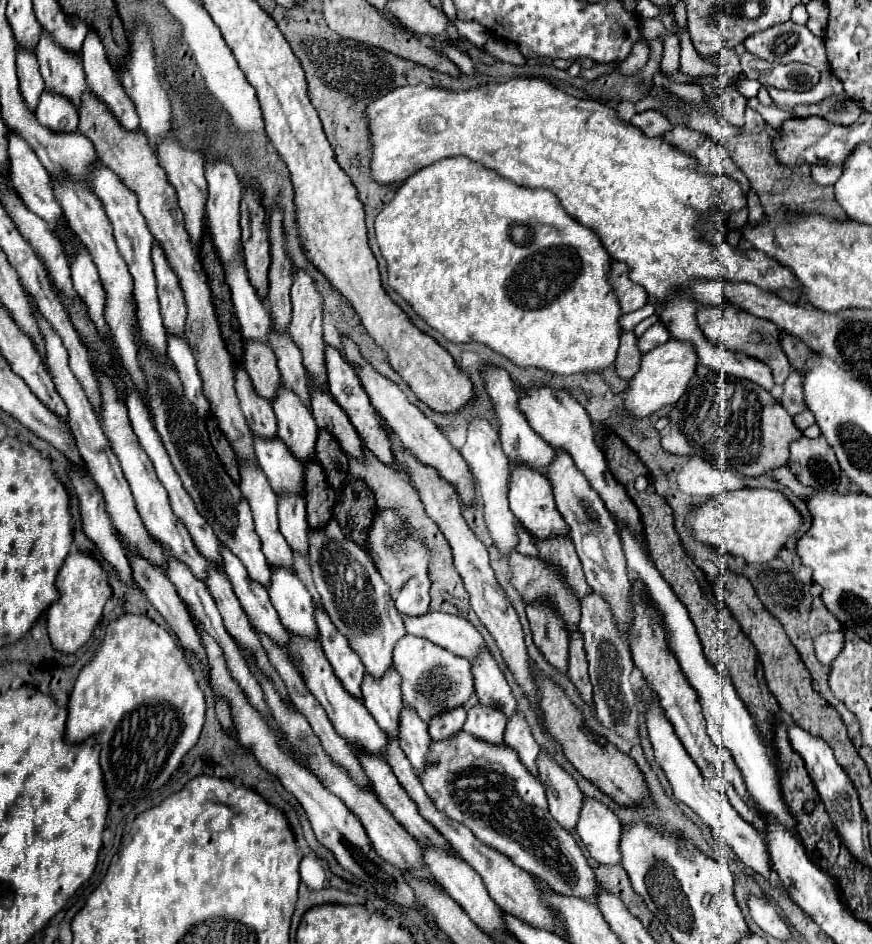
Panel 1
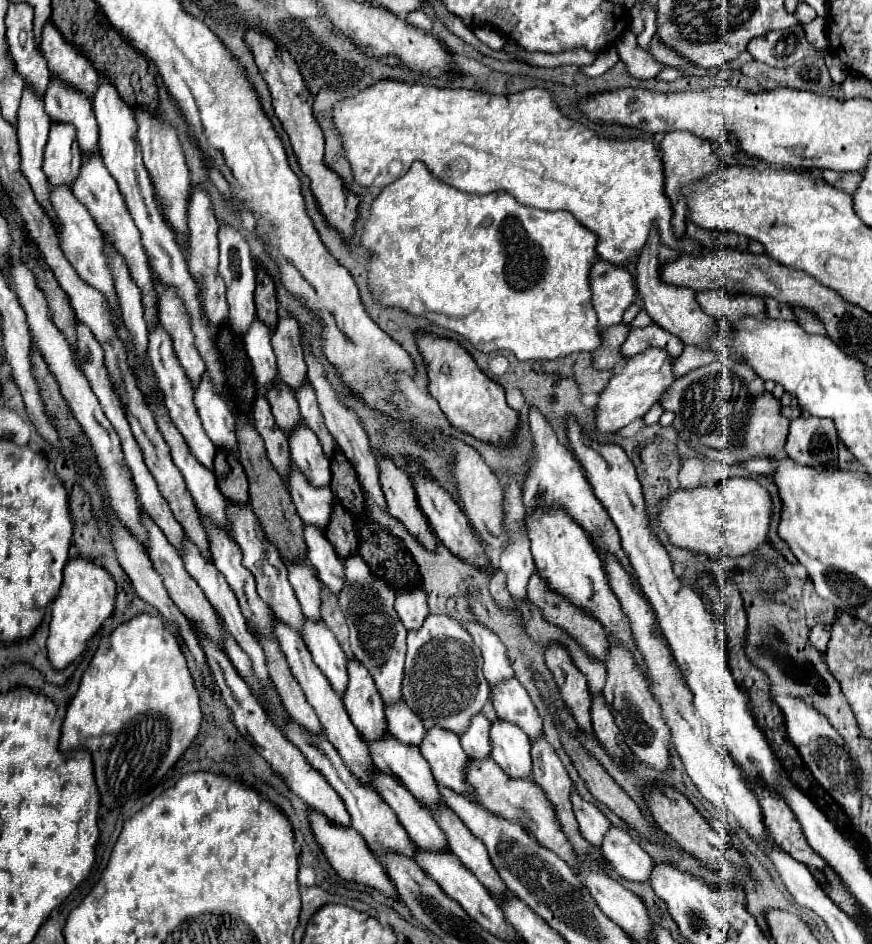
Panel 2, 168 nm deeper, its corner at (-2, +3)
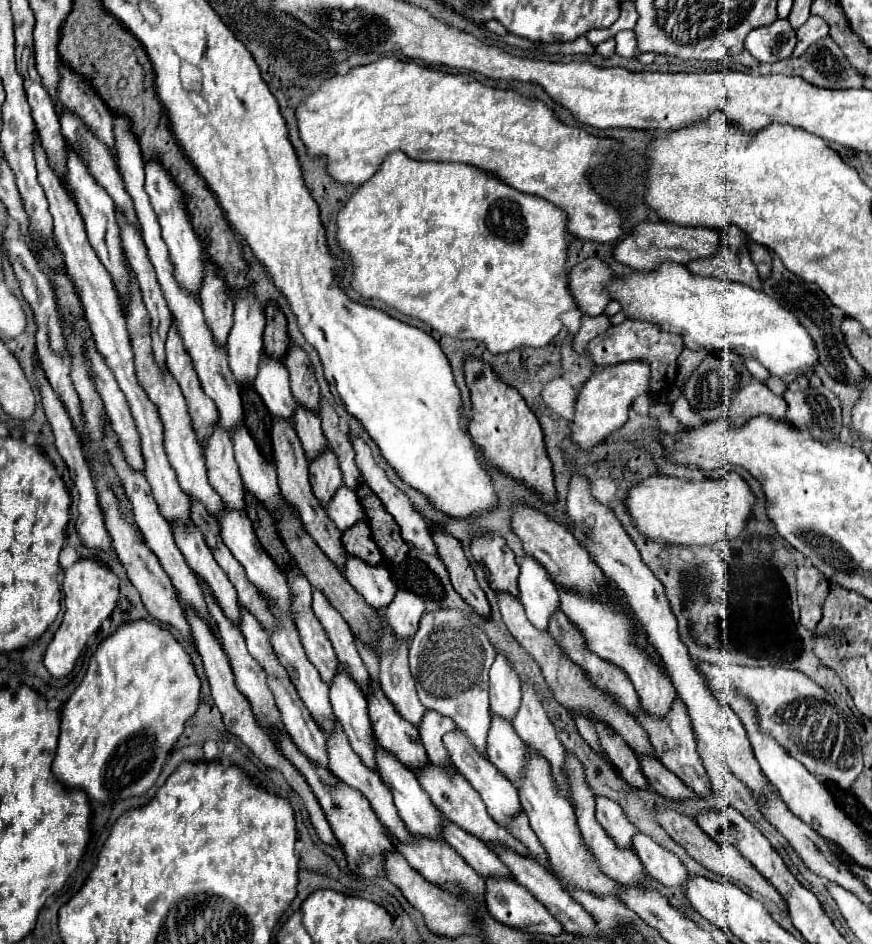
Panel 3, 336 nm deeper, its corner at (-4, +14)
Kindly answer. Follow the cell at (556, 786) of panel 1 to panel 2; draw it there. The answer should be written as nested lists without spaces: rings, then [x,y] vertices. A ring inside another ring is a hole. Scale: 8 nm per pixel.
[[[572,791],[572,805],[574,805],[578,825],[580,825],[580,833],[592,845],[600,847],[604,841],[604,833],[608,833],[610,829],[610,821],[602,815],[602,811],[594,803],[584,801],[576,791]]]

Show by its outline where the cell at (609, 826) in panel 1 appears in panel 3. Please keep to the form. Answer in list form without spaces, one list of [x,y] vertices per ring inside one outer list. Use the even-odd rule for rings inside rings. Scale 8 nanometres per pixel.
[[[636,832],[632,836],[632,850],[640,858],[646,874],[664,886],[684,886],[688,872],[670,850],[658,846],[650,836]]]

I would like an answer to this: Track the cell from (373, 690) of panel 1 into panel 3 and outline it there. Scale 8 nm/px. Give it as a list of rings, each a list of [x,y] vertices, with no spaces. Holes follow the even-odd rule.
[[[426,710],[426,714],[422,716],[422,722],[416,726],[420,732],[420,740],[426,748],[426,754],[430,758],[432,764],[450,764],[448,754],[444,750],[442,744],[442,736],[450,730],[456,728],[454,722],[450,722],[450,718],[434,712],[434,710]]]

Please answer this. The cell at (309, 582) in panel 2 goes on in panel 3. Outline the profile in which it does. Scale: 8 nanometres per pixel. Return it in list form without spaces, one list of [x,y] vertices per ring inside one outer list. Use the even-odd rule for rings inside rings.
[[[312,590],[312,608],[314,608],[316,618],[324,626],[324,630],[338,654],[338,660],[346,662],[346,666],[350,666],[350,674],[354,674],[354,680],[358,684],[362,684],[362,688],[366,692],[366,682],[370,682],[370,676],[356,652],[354,636],[352,636],[350,628],[346,626],[346,620],[330,606],[330,602],[318,590]]]

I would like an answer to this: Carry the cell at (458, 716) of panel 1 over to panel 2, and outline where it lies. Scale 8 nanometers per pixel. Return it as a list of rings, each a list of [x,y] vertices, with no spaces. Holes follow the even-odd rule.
[[[476,715],[466,729],[464,735],[460,735],[460,743],[470,759],[488,759],[492,751],[490,743],[490,721],[484,715]]]

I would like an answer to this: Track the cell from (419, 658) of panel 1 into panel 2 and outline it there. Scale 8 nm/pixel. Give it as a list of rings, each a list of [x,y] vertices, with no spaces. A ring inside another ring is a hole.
[[[428,615],[422,629],[408,633],[406,673],[402,685],[404,703],[428,729],[438,725],[460,735],[490,697],[490,685],[482,673],[482,665],[482,653],[476,649],[472,635],[462,623],[450,615]]]

